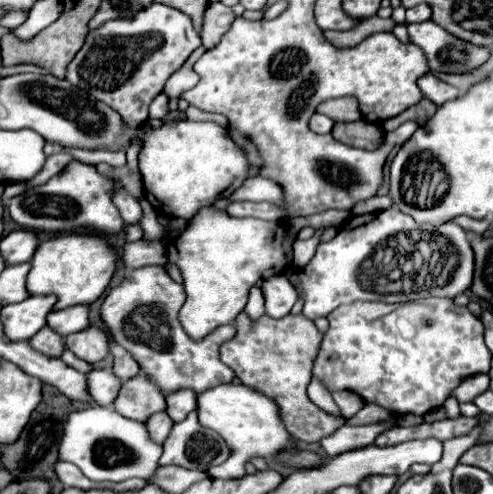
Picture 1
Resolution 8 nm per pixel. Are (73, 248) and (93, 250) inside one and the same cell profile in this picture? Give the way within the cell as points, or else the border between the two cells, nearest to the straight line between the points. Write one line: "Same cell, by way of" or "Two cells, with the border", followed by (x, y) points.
Same cell, by way of (83, 252)

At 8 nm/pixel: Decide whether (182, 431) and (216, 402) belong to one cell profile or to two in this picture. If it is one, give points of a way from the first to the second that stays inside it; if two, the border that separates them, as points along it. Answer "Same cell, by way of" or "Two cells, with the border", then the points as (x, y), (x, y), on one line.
Two cells, with the border (197, 411), (199, 422), (204, 427), (217, 432), (223, 438), (224, 443), (227, 443), (227, 446)

